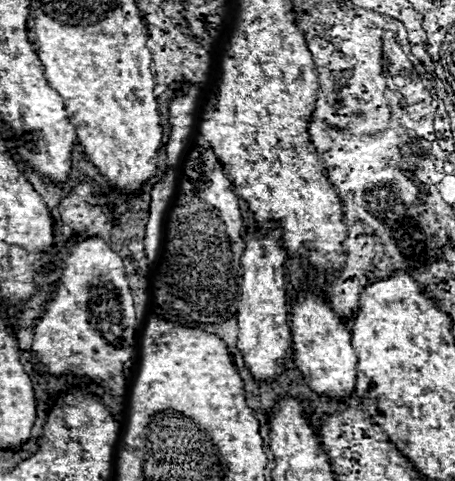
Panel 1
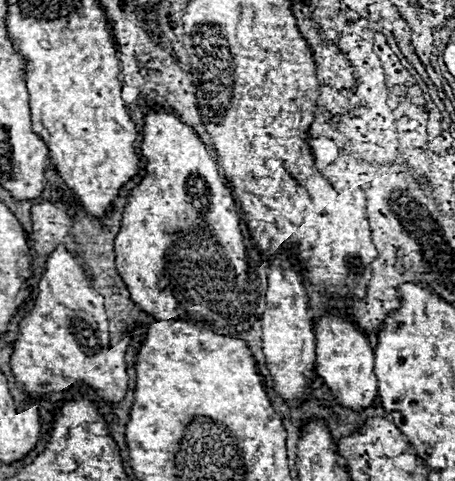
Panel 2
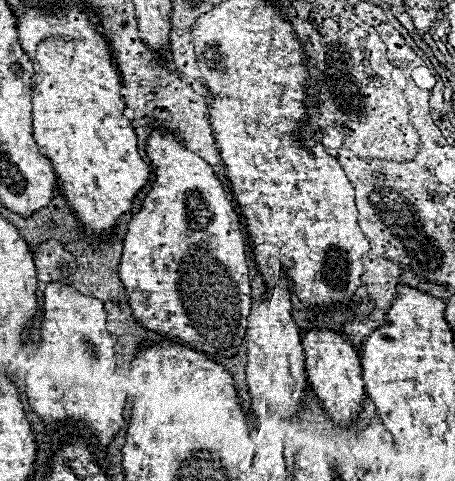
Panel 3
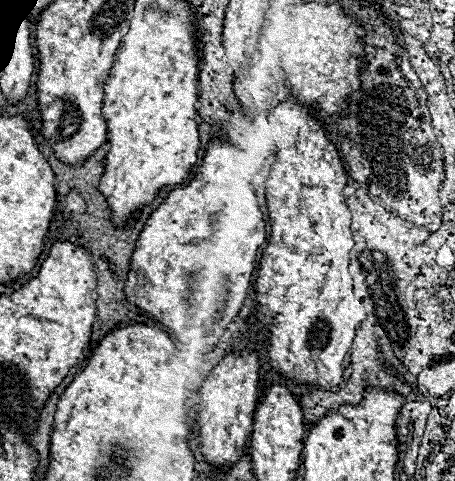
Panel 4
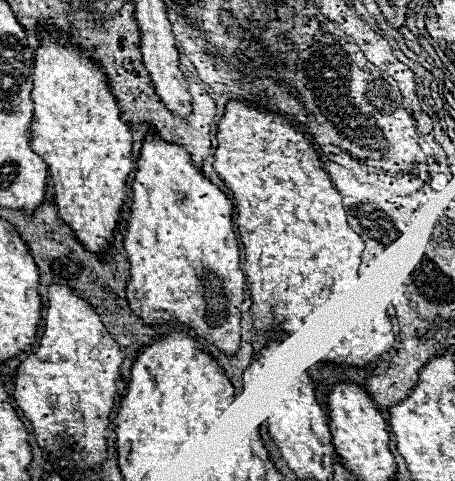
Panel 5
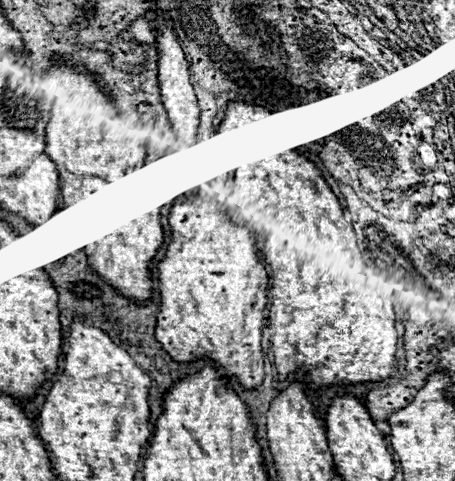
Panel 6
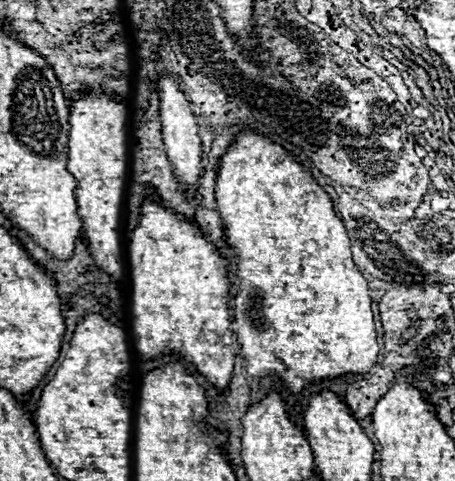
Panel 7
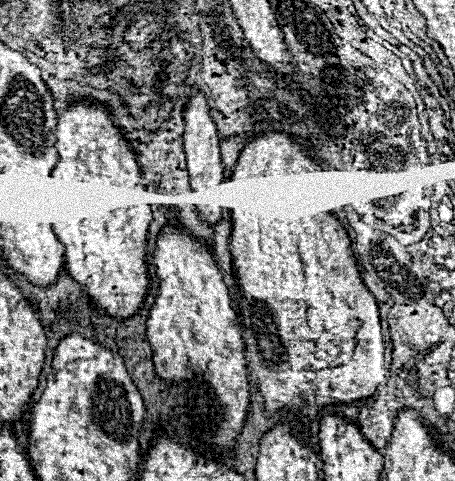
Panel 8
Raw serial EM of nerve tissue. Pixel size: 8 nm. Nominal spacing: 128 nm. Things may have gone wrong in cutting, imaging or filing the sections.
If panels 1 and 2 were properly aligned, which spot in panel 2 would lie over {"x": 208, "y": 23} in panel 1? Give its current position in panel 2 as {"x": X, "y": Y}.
{"x": 171, "y": 22}

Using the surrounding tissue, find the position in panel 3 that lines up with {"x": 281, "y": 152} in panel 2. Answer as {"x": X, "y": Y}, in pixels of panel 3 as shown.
{"x": 284, "y": 158}

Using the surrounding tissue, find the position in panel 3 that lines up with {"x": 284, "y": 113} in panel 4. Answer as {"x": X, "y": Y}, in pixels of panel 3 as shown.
{"x": 236, "y": 128}

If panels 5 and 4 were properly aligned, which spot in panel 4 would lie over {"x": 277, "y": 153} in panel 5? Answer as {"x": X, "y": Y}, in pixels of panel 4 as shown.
{"x": 308, "y": 176}

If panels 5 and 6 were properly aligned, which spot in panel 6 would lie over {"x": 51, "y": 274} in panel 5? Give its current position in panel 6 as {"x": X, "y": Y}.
{"x": 73, "y": 296}

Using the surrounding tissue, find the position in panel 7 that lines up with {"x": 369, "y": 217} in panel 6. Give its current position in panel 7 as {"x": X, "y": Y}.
{"x": 359, "y": 207}

